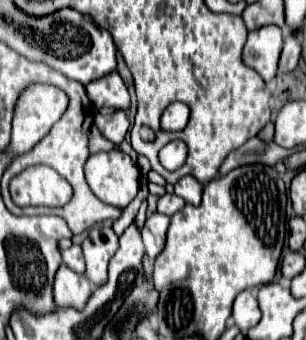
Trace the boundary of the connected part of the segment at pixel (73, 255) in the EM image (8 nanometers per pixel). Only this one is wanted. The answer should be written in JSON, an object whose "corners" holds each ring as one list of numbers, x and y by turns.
{"corners":[[72,245,70,249,64,249,62,251,62,261,66,267,70,267,72,271,76,273,84,273,86,265,84,265,84,259,82,259,82,249,80,245]]}

